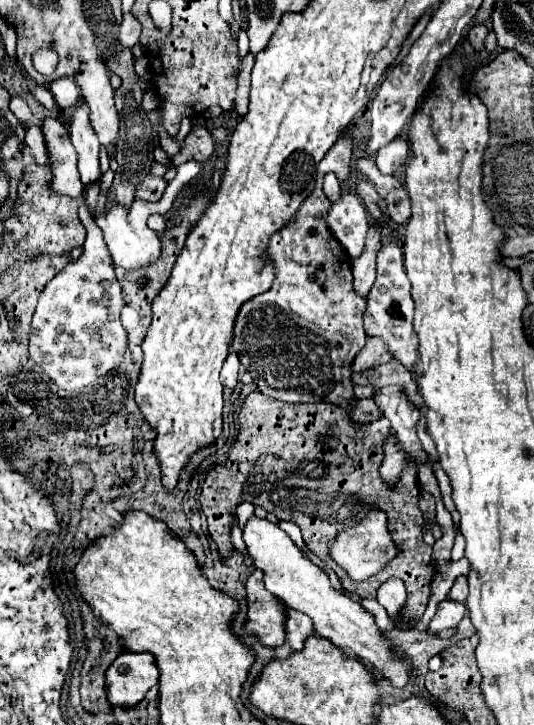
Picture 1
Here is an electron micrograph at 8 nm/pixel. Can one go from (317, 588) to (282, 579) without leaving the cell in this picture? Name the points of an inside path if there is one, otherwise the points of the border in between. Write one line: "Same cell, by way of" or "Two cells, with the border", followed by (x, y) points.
Same cell, by way of (300, 589)

